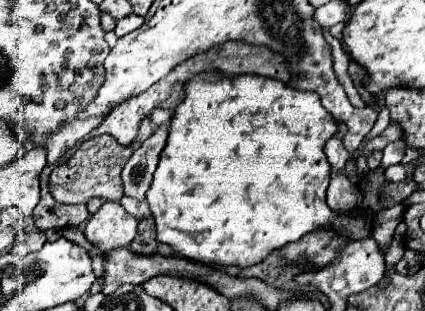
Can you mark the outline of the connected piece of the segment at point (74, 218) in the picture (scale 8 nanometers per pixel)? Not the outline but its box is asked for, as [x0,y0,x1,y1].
[33,165,87,231]

